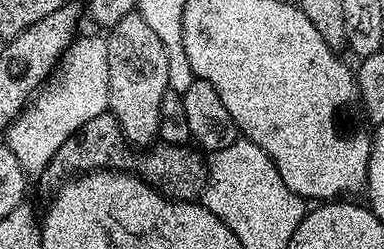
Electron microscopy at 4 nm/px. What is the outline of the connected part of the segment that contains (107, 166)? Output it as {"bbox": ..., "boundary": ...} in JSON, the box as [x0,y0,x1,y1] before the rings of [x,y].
{"bbox":[37,110,208,201],"boundary":[[[109,110],[100,113],[100,117],[92,117],[88,125],[84,125],[48,161],[48,165],[37,176],[38,191],[45,197],[53,196],[69,180],[83,173],[97,173],[100,171],[126,171],[131,163],[138,178],[146,180],[151,187],[156,188],[161,195],[168,199],[181,199],[194,201],[206,190],[208,178],[208,163],[201,150],[193,146],[172,145],[171,143],[159,142],[149,149],[128,149],[124,133],[118,124],[118,118],[110,114]]]}

